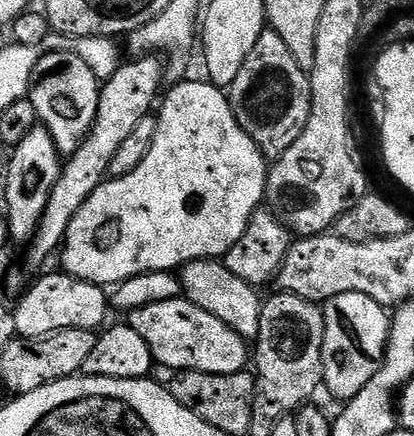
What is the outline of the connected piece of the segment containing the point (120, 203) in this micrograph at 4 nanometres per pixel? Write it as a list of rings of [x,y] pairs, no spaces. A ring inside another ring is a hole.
[[[202,81],[202,83],[189,82],[178,82],[173,85],[170,91],[168,88],[164,92],[159,103],[155,141],[151,141],[151,149],[147,153],[147,157],[143,157],[141,164],[123,177],[118,179],[106,178],[105,182],[95,189],[95,193],[91,193],[91,197],[87,197],[87,201],[83,201],[83,209],[79,209],[79,213],[75,213],[75,221],[71,221],[71,225],[65,234],[64,244],[59,251],[59,260],[61,259],[62,265],[65,266],[62,268],[68,274],[88,283],[116,285],[136,275],[151,273],[152,271],[176,272],[191,261],[199,261],[200,259],[220,260],[231,249],[231,245],[235,245],[235,241],[239,241],[239,237],[243,237],[251,217],[266,202],[265,182],[269,180],[269,167],[265,154],[257,148],[255,141],[251,141],[251,137],[247,137],[247,133],[241,128],[239,121],[235,121],[235,113],[229,104],[228,94],[222,88],[215,87],[208,81]]]

